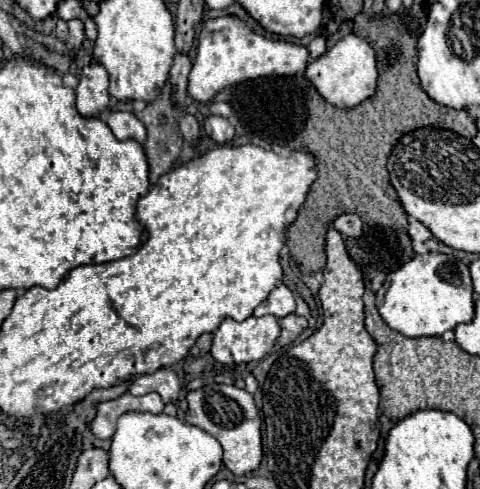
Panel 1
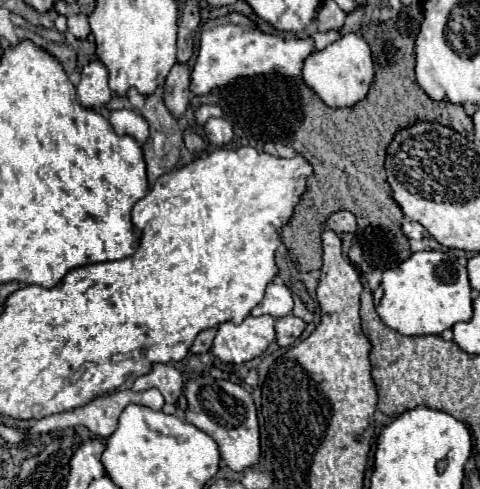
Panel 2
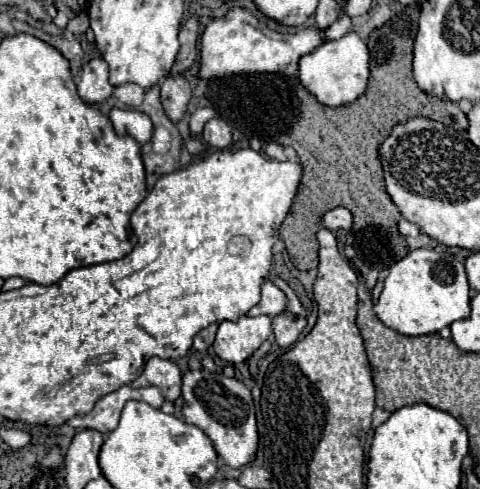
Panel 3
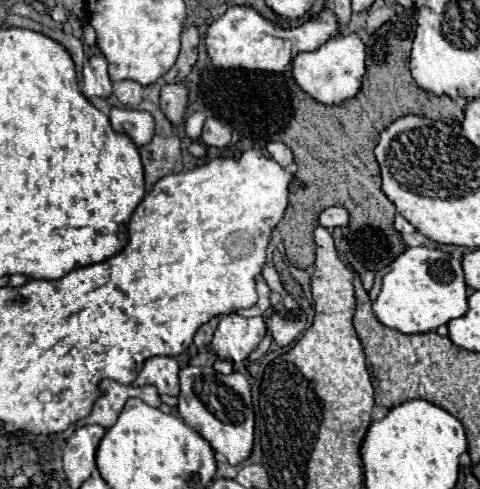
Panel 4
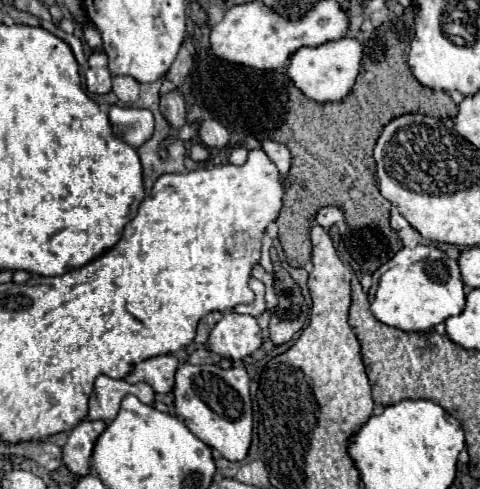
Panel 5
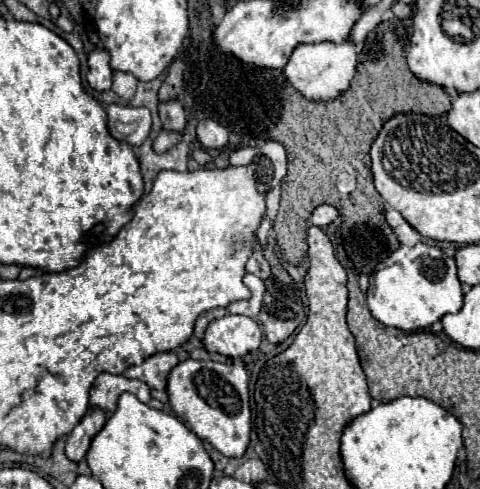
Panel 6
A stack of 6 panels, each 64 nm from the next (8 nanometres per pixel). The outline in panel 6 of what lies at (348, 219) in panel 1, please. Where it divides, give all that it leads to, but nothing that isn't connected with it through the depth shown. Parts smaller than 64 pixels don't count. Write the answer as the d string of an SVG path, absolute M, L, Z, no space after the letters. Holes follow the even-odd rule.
M322 204L322 206L318 206L316 208L316 214L314 214L314 226L318 226L318 228L326 228L328 224L332 224L336 218L338 218L340 214L338 214L338 210L334 208L334 206L328 206L328 204Z

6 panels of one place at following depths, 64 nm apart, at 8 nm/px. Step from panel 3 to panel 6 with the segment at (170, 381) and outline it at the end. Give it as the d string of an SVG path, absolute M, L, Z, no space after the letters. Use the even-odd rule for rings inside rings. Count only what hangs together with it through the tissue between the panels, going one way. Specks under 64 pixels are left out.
M172 352L154 354L148 360L144 360L140 366L132 366L124 372L126 378L142 380L154 390L166 390L170 370L178 364L178 358Z

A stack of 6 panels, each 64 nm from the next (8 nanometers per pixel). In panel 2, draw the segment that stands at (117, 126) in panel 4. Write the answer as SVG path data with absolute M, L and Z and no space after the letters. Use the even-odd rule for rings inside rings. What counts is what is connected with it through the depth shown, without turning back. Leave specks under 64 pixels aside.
M114 110L108 120L118 136L132 136L140 144L148 140L148 122L140 114L132 110Z

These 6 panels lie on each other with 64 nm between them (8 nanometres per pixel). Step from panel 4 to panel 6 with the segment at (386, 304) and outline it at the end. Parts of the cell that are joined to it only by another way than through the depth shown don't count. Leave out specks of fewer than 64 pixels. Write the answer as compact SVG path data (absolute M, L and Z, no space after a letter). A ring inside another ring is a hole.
M418 242L412 248L398 248L374 274L374 290L368 294L368 308L372 316L384 326L394 326L404 332L430 328L446 314L460 312L464 294L460 288L456 262L440 248Z

